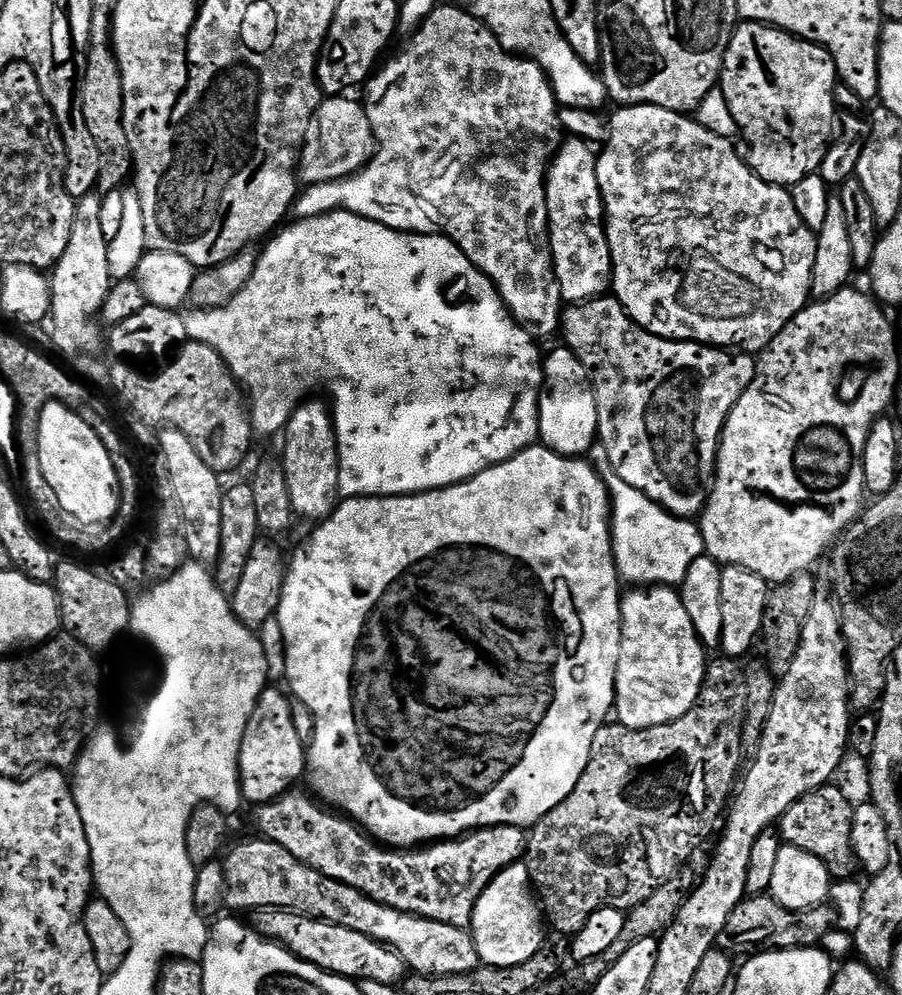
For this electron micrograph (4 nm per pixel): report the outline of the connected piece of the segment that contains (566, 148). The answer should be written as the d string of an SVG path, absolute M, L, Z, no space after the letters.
M565 139L559 152L555 153L546 177L546 206L552 261L560 287L560 299L565 305L596 300L612 287L612 251L608 245L608 230L604 222L604 199L598 186L596 157L597 153L585 141Z

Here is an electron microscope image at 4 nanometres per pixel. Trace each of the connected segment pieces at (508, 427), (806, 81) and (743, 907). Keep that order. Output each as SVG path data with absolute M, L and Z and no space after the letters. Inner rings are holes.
M331 212L330 214L322 214L314 218L306 218L305 220L296 220L287 226L281 227L267 241L264 253L259 253L256 269L250 274L250 282L246 282L246 286L242 286L242 290L238 290L238 294L230 302L226 302L221 308L198 308L189 307L189 312L183 313L186 322L186 334L189 341L198 344L208 344L217 354L222 357L228 368L231 369L233 376L237 381L242 382L246 389L247 399L250 401L250 415L252 417L252 426L257 433L260 432L276 432L288 427L288 420L296 413L302 401L309 395L307 394L311 388L316 388L319 384L328 384L328 392L332 395L330 399L330 411L332 421L336 424L336 441L338 442L338 450L340 451L340 495L347 498L349 496L412 496L416 492L432 492L436 488L449 488L452 484L461 484L464 480L474 478L478 474L482 474L482 470L486 470L491 464L501 464L516 456L522 450L533 447L537 443L540 434L540 392L544 388L544 361L542 359L542 351L537 341L525 328L516 323L508 314L508 307L505 306L503 298L498 294L498 290L493 286L491 278L480 272L478 266L474 266L474 262L470 262L465 252L457 246L448 236L440 233L434 235L422 235L420 233L395 232L392 228L382 226L378 222L374 222L370 218L362 218L353 212ZM457 275L457 289L452 293L449 300L442 296L442 286L446 282L450 282L450 278Z
M744 22L737 27L724 55L718 90L726 98L726 106L730 106L739 135L744 135L748 143L746 159L763 180L791 186L802 182L802 178L819 173L838 128L837 83L834 58L821 44L802 40L771 24Z
M752 894L742 901L738 906L734 906L734 910L730 914L730 918L726 918L726 926L724 933L720 935L718 944L723 951L729 954L736 954L736 951L744 952L743 954L755 954L765 950L775 950L778 948L810 948L821 943L820 939L833 930L837 923L837 917L833 909L828 906L819 906L816 908L806 908L794 910L782 906L770 894Z

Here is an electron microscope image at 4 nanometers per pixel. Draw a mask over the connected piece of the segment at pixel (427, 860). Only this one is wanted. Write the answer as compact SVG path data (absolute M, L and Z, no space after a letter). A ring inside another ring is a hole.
M300 791L287 792L285 796L271 800L268 804L261 804L255 809L256 824L264 831L261 832L263 839L272 840L290 850L290 854L294 854L298 862L326 874L326 878L346 882L346 886L354 886L354 890L362 890L362 894L386 906L394 906L394 910L412 912L415 916L446 922L450 926L471 929L474 906L486 886L490 886L490 882L499 872L517 863L526 852L525 829L509 824L477 828L463 836L433 842L427 846L417 846L411 850L385 846L369 836L355 820L339 811L321 806L307 791Z

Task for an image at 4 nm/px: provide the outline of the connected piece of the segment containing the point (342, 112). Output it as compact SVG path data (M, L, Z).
M336 94L321 103L314 121L316 149L303 157L298 176L305 185L345 180L360 172L376 156L376 130L373 128L368 109L356 100L347 100L344 94Z

